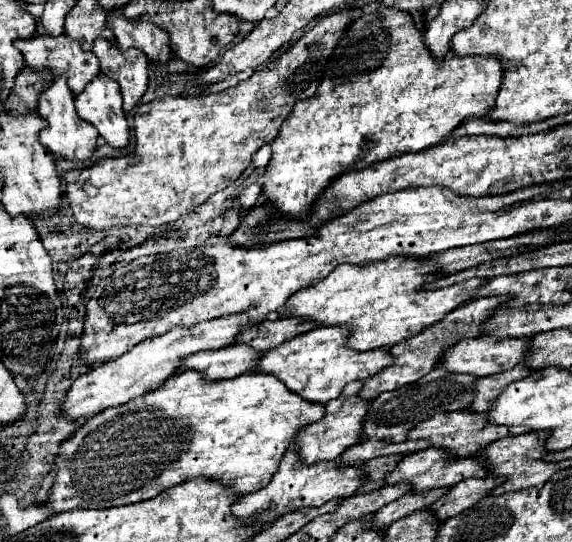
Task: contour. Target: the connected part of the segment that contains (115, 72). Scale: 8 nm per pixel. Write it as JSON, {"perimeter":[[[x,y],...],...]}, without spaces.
{"perimeter":[[[103,38],[93,44],[93,54],[101,62],[101,72],[121,86],[123,112],[131,112],[147,90],[147,58],[139,50],[129,50],[129,54],[121,54],[117,46]]]}

